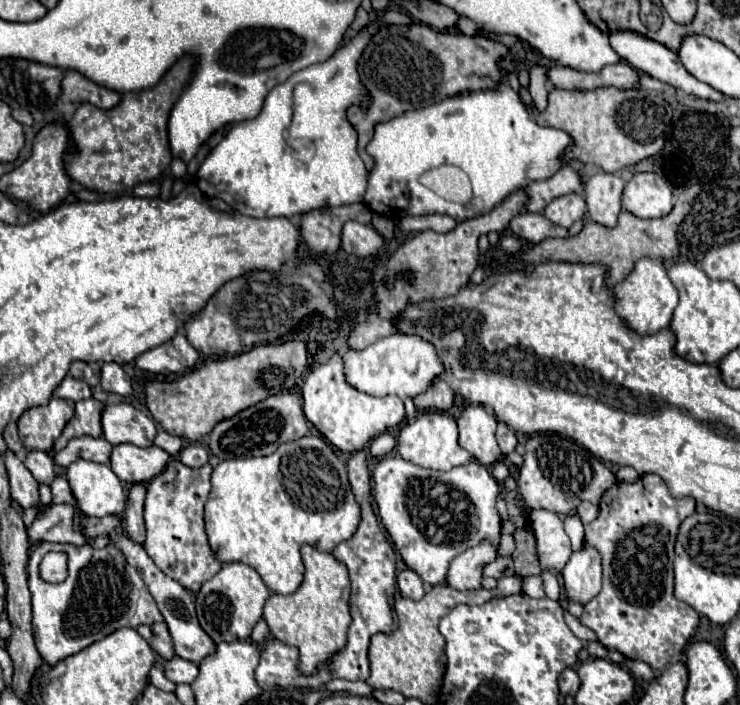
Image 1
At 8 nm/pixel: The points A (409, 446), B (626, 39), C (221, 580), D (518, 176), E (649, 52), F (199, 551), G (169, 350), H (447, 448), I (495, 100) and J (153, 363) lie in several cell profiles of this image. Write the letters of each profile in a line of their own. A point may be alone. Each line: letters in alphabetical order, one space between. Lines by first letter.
A H
B E
C
D I
F
G J

